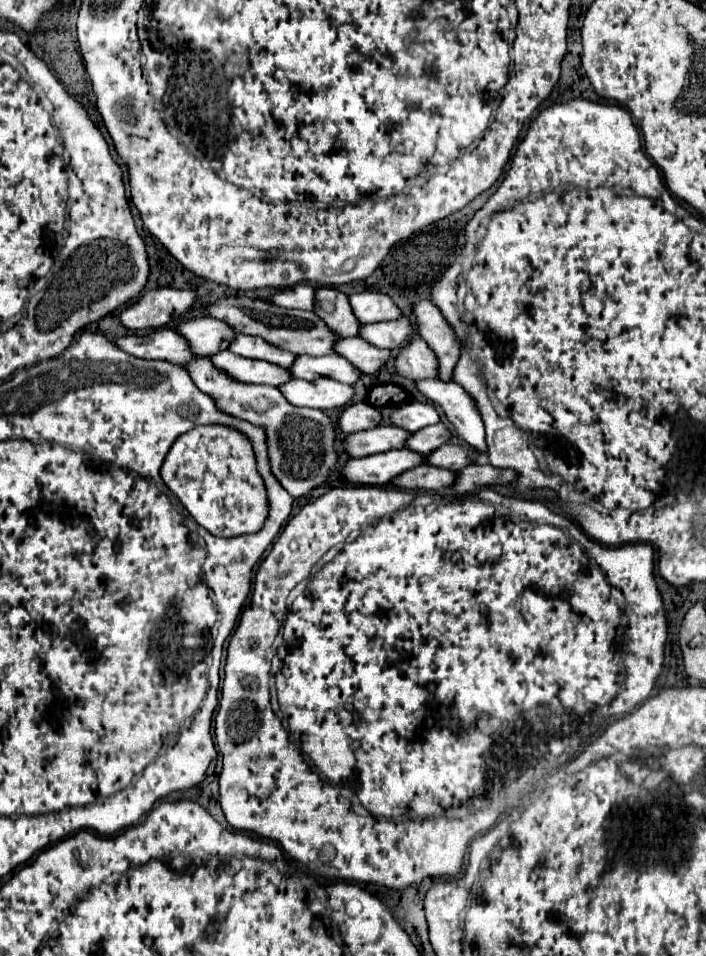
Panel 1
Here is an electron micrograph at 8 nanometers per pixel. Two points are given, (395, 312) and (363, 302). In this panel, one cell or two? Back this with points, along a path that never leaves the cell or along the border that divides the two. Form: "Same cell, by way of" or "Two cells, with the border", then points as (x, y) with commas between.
Same cell, by way of (382, 314), (374, 307)

